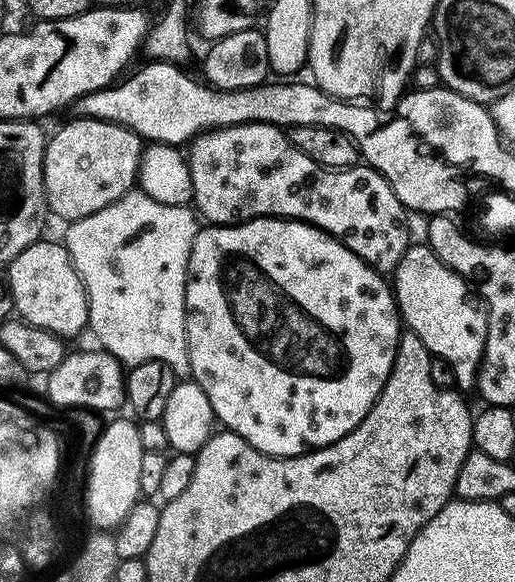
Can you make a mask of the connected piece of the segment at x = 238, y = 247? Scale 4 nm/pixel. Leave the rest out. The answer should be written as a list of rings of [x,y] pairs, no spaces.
[[[249,220],[243,224],[234,224],[231,226],[208,226],[197,231],[196,241],[192,247],[192,257],[190,258],[190,266],[188,267],[188,289],[186,290],[186,306],[188,307],[188,317],[186,318],[186,334],[188,335],[188,349],[190,350],[190,366],[192,367],[191,379],[198,386],[202,386],[202,390],[206,390],[206,398],[210,398],[210,406],[214,406],[214,414],[217,421],[227,431],[233,432],[236,436],[241,436],[246,442],[250,442],[250,446],[254,446],[254,450],[258,450],[267,456],[276,456],[279,460],[289,460],[295,456],[305,456],[307,452],[314,452],[318,448],[329,448],[338,442],[342,442],[342,438],[346,438],[355,430],[364,419],[370,414],[372,407],[378,402],[378,398],[382,394],[382,390],[388,384],[388,379],[392,376],[394,370],[394,362],[396,361],[396,351],[400,345],[400,337],[402,335],[402,321],[400,318],[400,310],[396,307],[396,297],[394,288],[391,283],[388,284],[363,260],[359,251],[347,248],[343,240],[336,239],[329,232],[323,232],[321,228],[316,228],[312,224],[304,224],[301,220]]]

